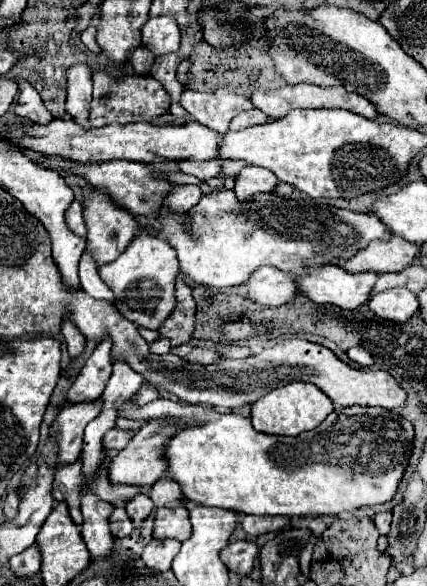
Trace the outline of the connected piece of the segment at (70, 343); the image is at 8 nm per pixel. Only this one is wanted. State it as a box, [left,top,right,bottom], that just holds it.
[61,318,87,362]

